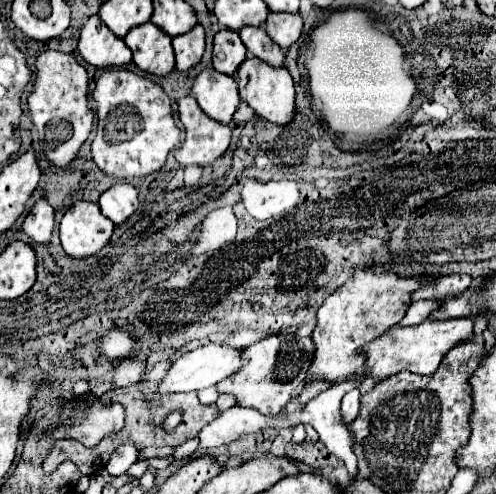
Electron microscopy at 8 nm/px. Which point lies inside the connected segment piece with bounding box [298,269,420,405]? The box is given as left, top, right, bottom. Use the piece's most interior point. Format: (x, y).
(364, 307)

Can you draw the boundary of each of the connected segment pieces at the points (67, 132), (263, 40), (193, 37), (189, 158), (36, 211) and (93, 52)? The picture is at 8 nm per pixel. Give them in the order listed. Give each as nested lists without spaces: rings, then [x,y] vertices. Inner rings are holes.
[[[42,51],[36,57],[36,83],[34,91],[28,97],[28,107],[32,113],[32,121],[40,133],[40,139],[44,141],[44,149],[48,159],[58,165],[66,167],[86,141],[94,113],[92,103],[88,99],[88,71],[82,63],[76,61],[74,55],[62,53],[62,51]]]
[[[242,27],[240,31],[240,39],[246,45],[246,49],[256,55],[258,59],[266,61],[272,67],[282,67],[284,63],[284,53],[280,53],[282,49],[276,47],[276,43],[272,43],[272,39],[266,35],[264,27]]]
[[[198,23],[196,27],[192,27],[192,31],[172,39],[172,45],[174,45],[174,53],[176,53],[176,69],[188,71],[202,59],[204,27],[200,27],[200,23]]]
[[[190,95],[178,101],[178,111],[180,111],[180,121],[186,129],[186,139],[182,147],[176,151],[176,161],[182,167],[186,165],[204,167],[214,163],[228,149],[232,129],[224,123],[208,119],[208,115]]]
[[[40,197],[36,201],[36,205],[26,215],[22,229],[30,239],[34,239],[38,243],[50,241],[50,235],[54,229],[54,211],[52,211],[52,205],[48,203],[48,199]]]
[[[92,15],[84,27],[80,29],[80,41],[78,51],[94,67],[108,67],[108,65],[126,65],[132,61],[132,51],[122,39],[116,39],[112,31],[98,19],[98,15]]]

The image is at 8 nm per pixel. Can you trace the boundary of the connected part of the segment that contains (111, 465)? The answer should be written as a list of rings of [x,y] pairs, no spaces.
[[[124,443],[124,445],[120,445],[120,447],[112,453],[106,469],[108,469],[110,475],[122,475],[122,473],[126,473],[126,471],[130,469],[130,465],[134,465],[136,461],[138,461],[138,449],[136,449],[136,445],[134,445],[134,443]]]

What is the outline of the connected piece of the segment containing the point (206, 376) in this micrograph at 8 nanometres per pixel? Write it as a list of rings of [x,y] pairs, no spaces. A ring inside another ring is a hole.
[[[210,343],[204,347],[198,347],[194,351],[188,351],[184,355],[180,355],[168,369],[168,373],[164,375],[164,379],[158,385],[158,393],[160,395],[168,395],[168,393],[182,393],[182,391],[198,391],[204,387],[212,387],[218,381],[226,379],[228,375],[236,373],[240,369],[240,349],[234,347],[226,347],[226,345],[218,345],[218,343]]]

